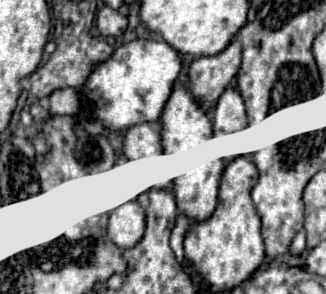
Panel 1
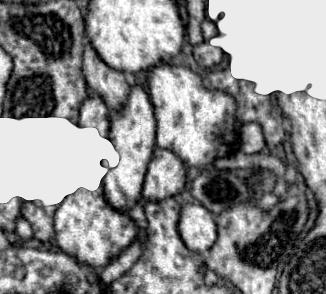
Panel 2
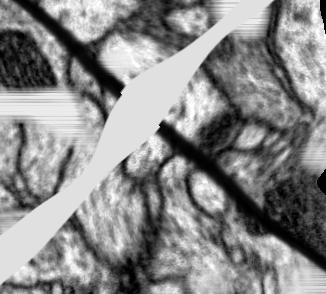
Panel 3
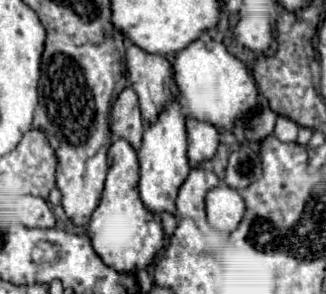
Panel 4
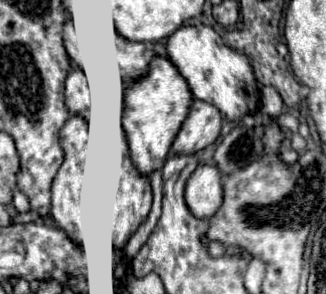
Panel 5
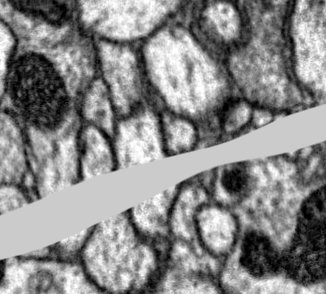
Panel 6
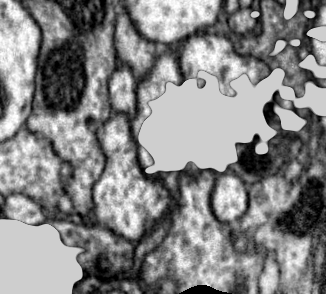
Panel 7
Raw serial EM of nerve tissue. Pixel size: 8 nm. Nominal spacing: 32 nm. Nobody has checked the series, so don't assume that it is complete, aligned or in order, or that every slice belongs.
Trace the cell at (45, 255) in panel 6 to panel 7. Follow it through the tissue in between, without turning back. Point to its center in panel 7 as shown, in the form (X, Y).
(20, 212)

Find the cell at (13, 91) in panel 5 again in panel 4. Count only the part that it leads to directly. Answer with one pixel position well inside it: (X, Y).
(83, 68)

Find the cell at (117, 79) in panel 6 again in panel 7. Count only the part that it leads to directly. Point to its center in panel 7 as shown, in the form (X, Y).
(134, 49)

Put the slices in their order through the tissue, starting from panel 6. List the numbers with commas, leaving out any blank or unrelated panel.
6, 4, 3, 1, 5, 2, 7

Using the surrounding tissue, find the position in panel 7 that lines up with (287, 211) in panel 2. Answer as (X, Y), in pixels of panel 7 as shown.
(314, 177)

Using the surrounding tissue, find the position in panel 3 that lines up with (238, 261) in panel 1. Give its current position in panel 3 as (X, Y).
(95, 217)

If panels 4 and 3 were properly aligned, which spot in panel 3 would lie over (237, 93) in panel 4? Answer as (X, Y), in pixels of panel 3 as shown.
(202, 105)

